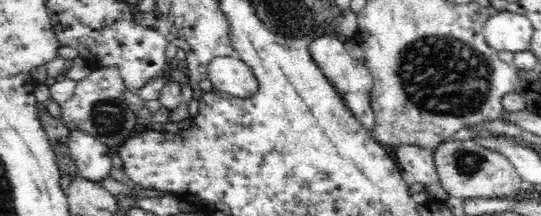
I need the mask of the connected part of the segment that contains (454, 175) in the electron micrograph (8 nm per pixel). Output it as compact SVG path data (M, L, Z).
M448 139L435 152L435 166L442 188L456 198L515 198L518 196L521 177L503 154L476 145L474 140Z

